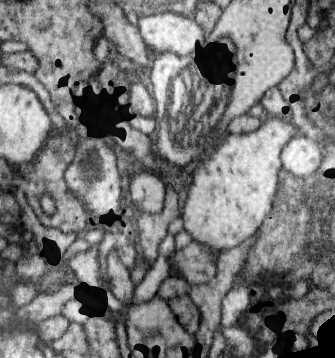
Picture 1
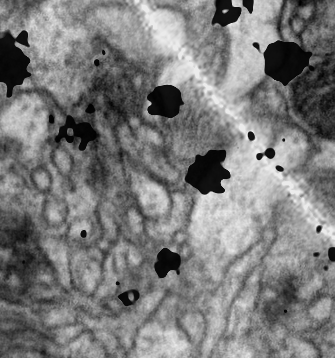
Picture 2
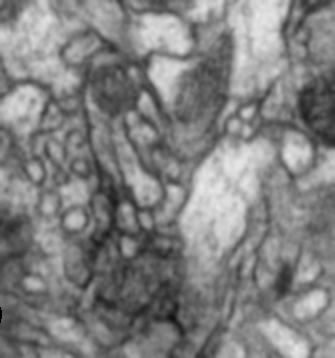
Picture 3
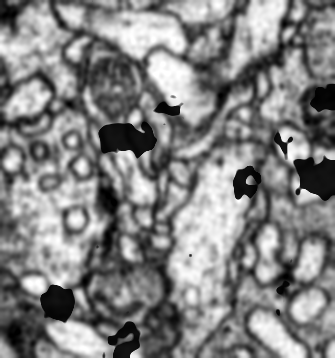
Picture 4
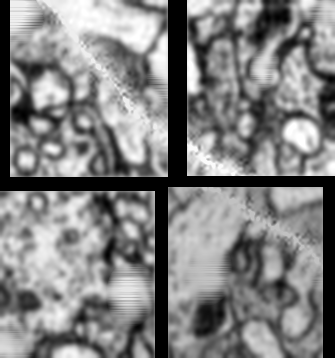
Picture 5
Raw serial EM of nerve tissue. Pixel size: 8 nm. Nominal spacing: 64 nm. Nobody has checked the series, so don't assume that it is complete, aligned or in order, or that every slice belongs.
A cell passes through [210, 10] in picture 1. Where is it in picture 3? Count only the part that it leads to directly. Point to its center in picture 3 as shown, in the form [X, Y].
[206, 36]

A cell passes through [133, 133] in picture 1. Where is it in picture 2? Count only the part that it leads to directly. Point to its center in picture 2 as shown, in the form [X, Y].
[153, 160]

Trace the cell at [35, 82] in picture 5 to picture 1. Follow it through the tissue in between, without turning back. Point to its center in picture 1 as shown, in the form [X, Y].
[14, 122]

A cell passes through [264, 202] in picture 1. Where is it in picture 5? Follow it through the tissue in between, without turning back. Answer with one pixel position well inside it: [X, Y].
[194, 309]

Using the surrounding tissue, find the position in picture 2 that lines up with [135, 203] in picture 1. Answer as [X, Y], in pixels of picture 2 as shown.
[141, 211]

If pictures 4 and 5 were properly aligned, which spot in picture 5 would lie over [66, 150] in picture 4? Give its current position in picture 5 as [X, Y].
[81, 152]

